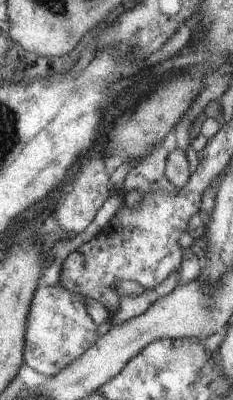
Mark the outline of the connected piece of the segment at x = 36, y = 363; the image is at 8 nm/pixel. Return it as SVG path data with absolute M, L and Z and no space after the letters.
M59 283L40 286L33 293L23 347L23 360L27 366L46 377L52 377L97 342L96 330L99 325L96 325L86 312L84 297L89 298L76 293L74 289L63 288Z

